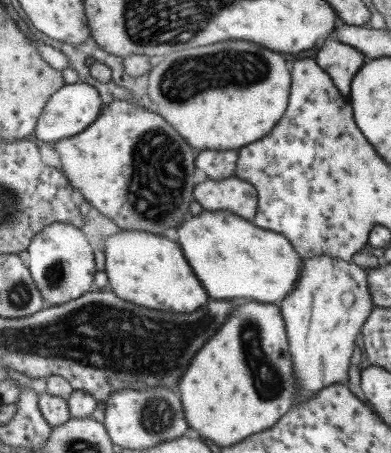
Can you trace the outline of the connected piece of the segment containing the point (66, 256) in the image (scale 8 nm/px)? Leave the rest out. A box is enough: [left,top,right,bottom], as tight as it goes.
[27,223,96,308]

